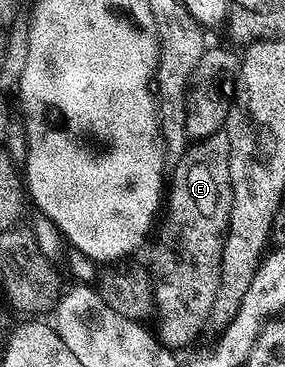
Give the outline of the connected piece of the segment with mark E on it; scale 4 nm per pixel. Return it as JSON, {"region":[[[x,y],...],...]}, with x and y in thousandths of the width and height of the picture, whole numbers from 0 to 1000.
{"region":[[[782,357],[684,381],[635,428],[589,482],[589,534],[575,548],[575,589],[537,649],[540,681],[526,689],[519,730],[540,777],[540,839],[547,845],[547,916],[586,951],[635,956],[695,918],[695,905],[737,875],[744,826],[758,815],[758,782],[772,771],[772,706],[793,649],[800,597],[814,575],[814,499],[800,444],[807,403],[800,368]]]}

